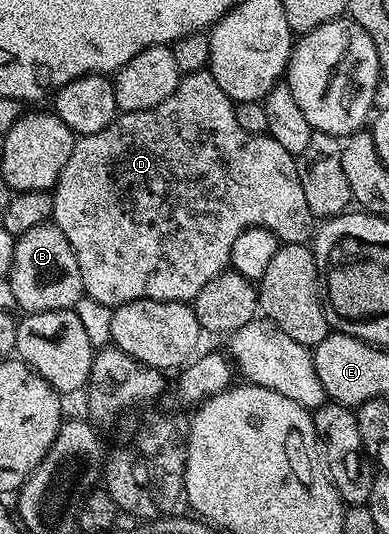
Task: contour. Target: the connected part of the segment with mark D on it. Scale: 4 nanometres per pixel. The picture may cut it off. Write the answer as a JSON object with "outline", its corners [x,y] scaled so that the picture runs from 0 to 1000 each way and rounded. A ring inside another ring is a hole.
{"outline":[[[540,133],[486,135],[463,148],[455,169],[445,169],[445,176],[424,184],[424,191],[404,191],[404,199],[383,206],[306,210],[293,228],[270,236],[270,243],[195,260],[188,288],[177,288],[177,303],[167,303],[167,318],[157,318],[131,360],[136,371],[131,412],[159,431],[167,446],[177,446],[177,461],[188,461],[188,476],[198,476],[198,498],[224,558],[244,560],[288,581],[344,562],[478,569],[499,564],[506,551],[517,551],[527,528],[558,521],[558,513],[586,507],[599,453],[609,453],[609,438],[620,438],[635,427],[686,427],[728,457],[789,457],[802,448],[805,403],[763,330],[758,298],[761,294],[748,292],[743,281],[733,281],[733,273],[722,273],[722,266],[712,266],[699,255],[684,251],[663,255],[620,243],[620,234],[609,230],[604,195],[578,176],[578,169],[558,161]]]}

